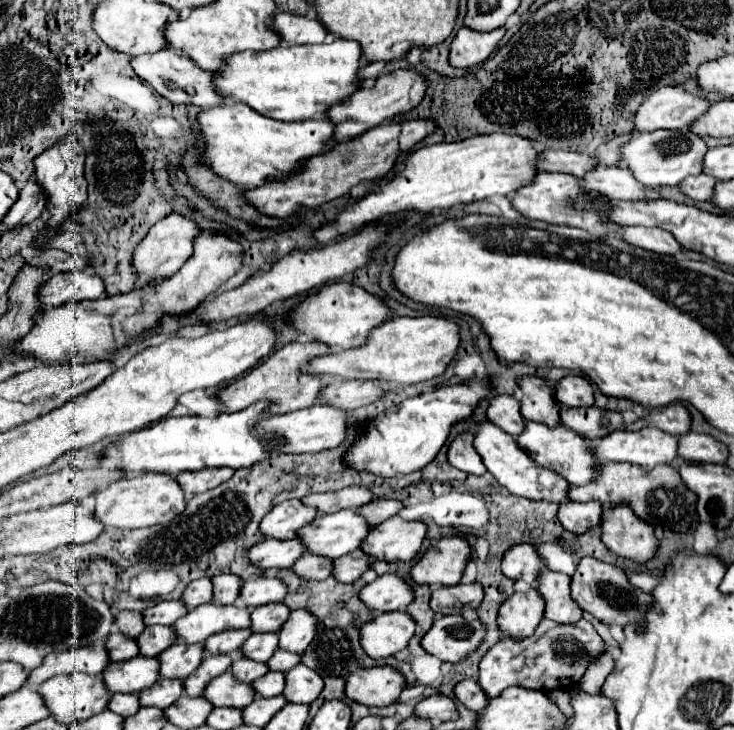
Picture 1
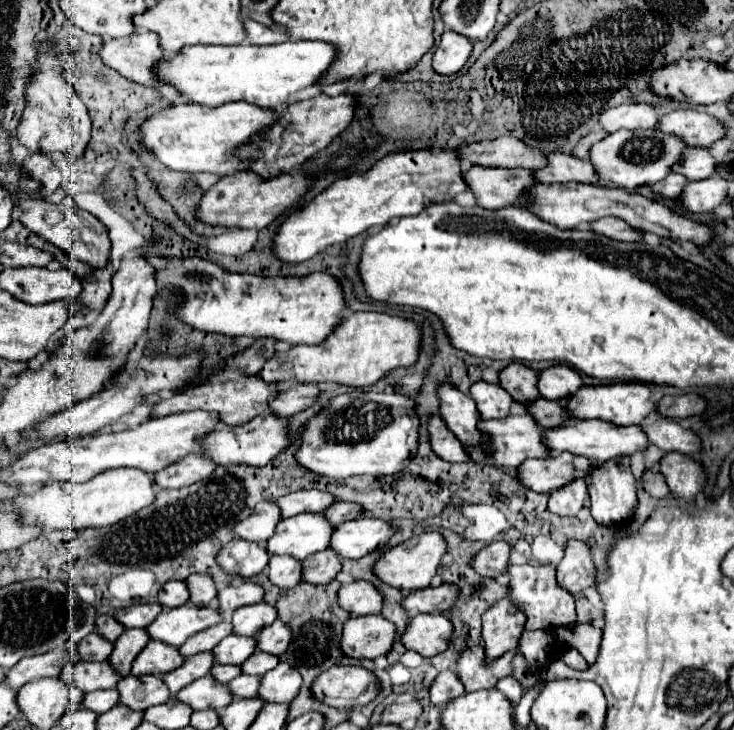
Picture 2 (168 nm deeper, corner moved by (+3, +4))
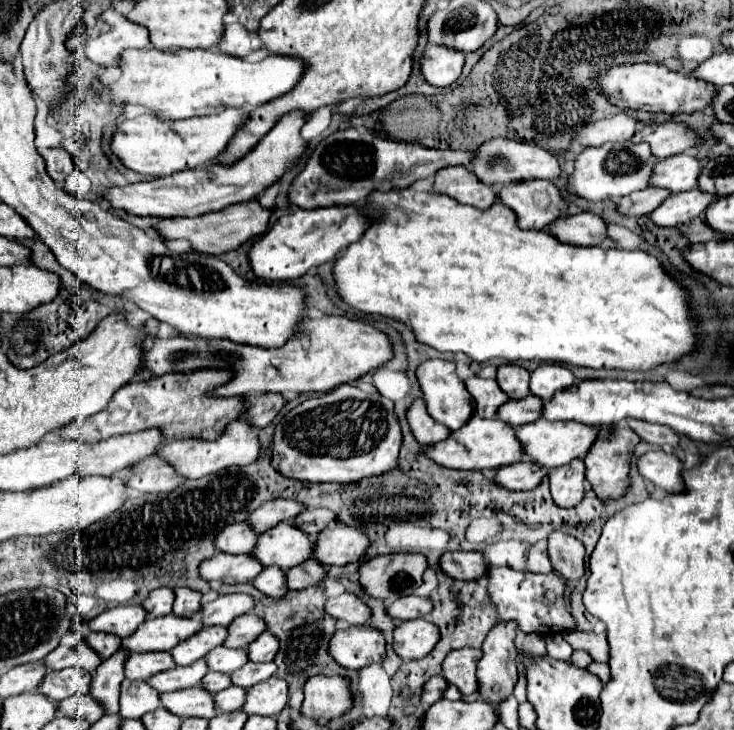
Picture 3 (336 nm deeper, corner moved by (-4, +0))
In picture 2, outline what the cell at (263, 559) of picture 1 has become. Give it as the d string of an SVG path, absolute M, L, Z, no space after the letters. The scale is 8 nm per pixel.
M238 537L224 545L218 553L218 565L232 575L252 577L262 573L268 567L268 563L270 553L264 549L264 545L256 545Z

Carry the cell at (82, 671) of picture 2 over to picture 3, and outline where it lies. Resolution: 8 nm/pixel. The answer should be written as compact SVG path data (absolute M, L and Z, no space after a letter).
M69 667L65 671L49 671L43 677L41 687L37 687L37 691L53 701L61 701L77 693L87 693L89 681L91 675L85 673L85 669Z

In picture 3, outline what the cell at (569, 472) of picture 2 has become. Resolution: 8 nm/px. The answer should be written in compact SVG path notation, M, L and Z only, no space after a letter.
M523 459L519 463L499 467L495 483L511 491L527 491L533 489L533 485L539 485L543 477L547 477L547 469L541 469L541 465L529 465L529 461Z

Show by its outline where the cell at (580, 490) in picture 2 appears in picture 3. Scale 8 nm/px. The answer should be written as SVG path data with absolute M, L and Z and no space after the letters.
M581 459L571 461L561 469L549 471L549 487L553 501L559 507L573 507L585 493L585 465Z

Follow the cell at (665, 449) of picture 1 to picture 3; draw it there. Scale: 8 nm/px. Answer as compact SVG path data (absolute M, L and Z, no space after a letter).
M533 421L527 425L519 425L515 429L517 439L521 441L523 453L537 465L547 467L547 469L557 469L567 465L571 459L583 459L585 453L589 453L589 445L597 439L597 433L601 429L591 427L591 425L581 425L577 421Z

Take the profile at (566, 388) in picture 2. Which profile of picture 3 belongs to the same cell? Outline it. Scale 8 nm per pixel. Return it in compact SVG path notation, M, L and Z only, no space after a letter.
M541 365L531 373L531 393L549 401L553 393L573 385L575 375L563 365Z

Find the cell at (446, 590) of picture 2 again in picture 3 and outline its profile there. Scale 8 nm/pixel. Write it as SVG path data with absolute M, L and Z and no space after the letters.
M407 595L407 597L399 597L397 601L393 601L385 611L389 617L399 619L399 621L407 621L407 619L419 619L429 615L433 609L433 605L429 605L427 597L417 597L417 595Z

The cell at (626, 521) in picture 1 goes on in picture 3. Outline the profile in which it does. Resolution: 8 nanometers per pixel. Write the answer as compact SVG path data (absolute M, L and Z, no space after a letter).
M621 425L617 427L615 431L609 431L609 433L601 433L597 437L597 441L593 443L593 447L589 449L589 453L585 455L585 475L587 475L587 481L591 483L593 491L599 495L599 497L619 497L619 493L623 493L625 487L629 487L629 459L633 457L633 449L635 445L639 443L641 439L627 427L627 425Z

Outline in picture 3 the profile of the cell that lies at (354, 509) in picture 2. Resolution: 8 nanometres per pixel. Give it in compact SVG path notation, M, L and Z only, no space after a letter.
M307 509L295 517L295 525L311 537L315 537L321 529L325 529L325 525L333 525L333 523L337 523L337 519L329 509Z

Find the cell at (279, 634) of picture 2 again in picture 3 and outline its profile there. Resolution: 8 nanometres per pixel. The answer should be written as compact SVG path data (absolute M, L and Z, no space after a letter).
M269 631L261 633L249 647L247 647L247 657L253 663L265 663L273 661L277 653L277 637L273 637Z

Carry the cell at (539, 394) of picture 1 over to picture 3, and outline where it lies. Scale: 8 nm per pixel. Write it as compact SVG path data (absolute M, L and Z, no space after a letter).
M501 365L497 369L497 383L509 395L509 399L519 399L529 395L529 371L517 365Z

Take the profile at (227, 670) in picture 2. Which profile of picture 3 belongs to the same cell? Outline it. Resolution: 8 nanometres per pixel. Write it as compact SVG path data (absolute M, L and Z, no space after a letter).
M209 671L209 673L205 675L205 679L203 679L203 687L205 687L205 691L209 691L211 695L215 695L215 693L231 687L231 681L229 681L229 675Z

